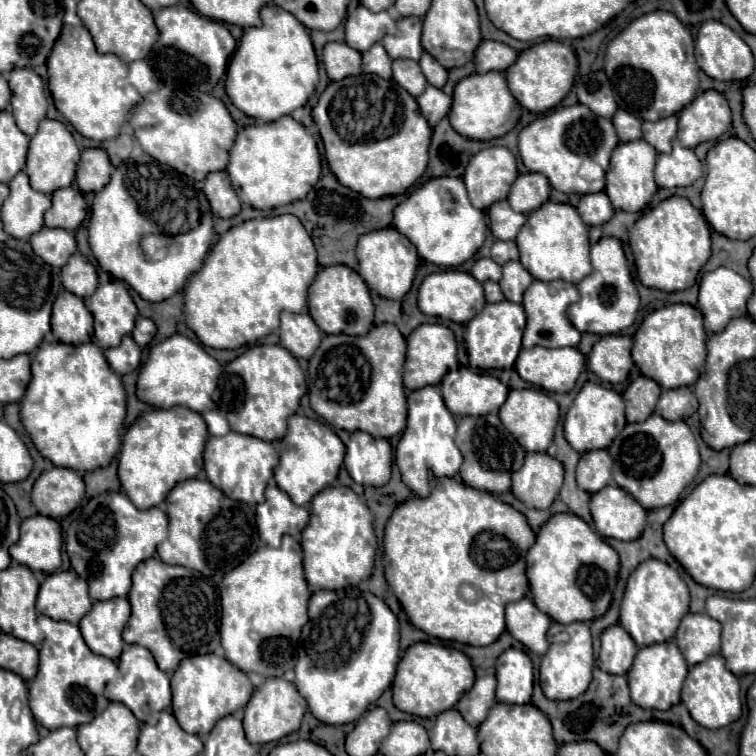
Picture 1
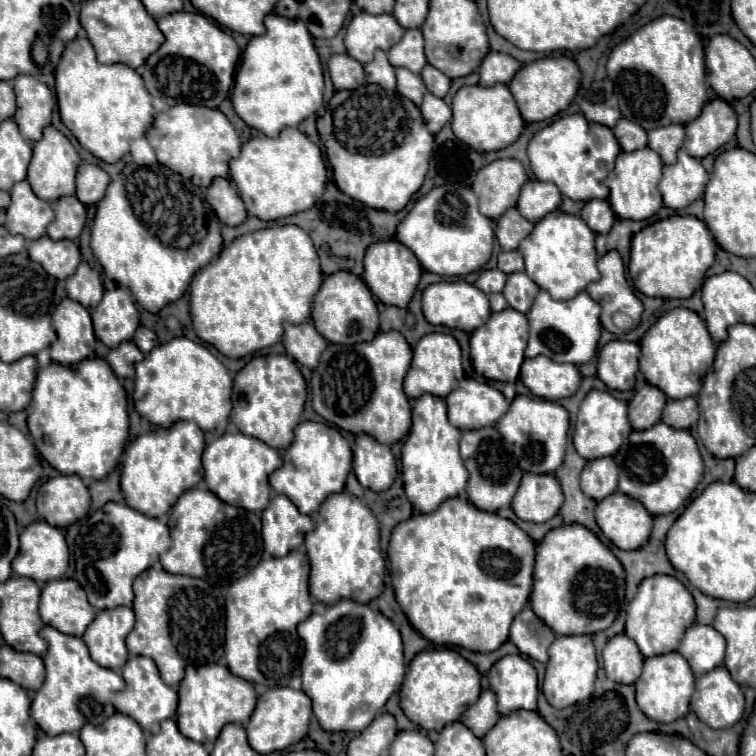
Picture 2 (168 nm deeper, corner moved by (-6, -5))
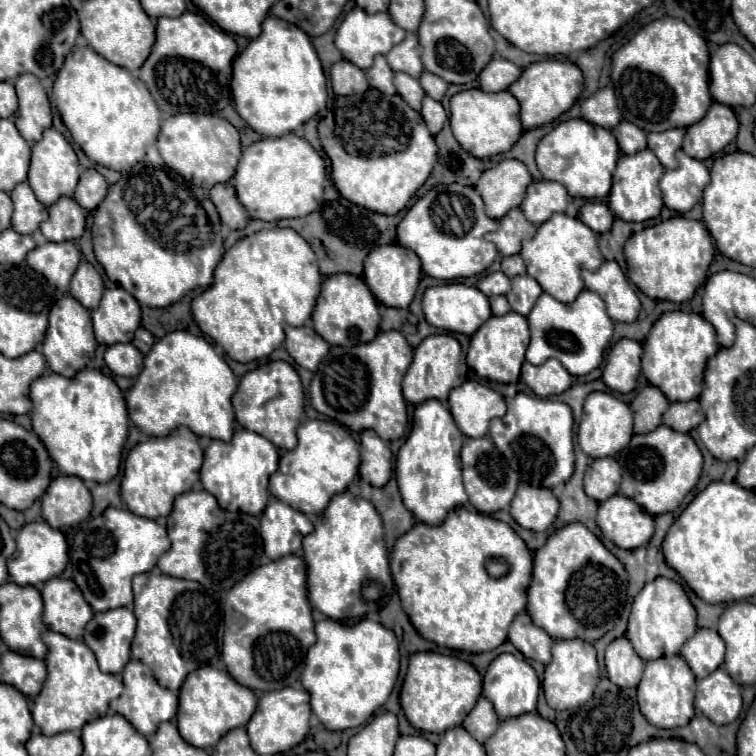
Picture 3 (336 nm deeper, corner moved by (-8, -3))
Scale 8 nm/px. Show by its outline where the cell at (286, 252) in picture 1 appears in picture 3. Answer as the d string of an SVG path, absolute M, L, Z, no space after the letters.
M264 229L240 239L230 247L214 271L214 283L192 301L192 315L200 331L208 335L224 353L240 363L268 357L284 343L284 325L302 327L316 305L322 275L312 247L294 229Z

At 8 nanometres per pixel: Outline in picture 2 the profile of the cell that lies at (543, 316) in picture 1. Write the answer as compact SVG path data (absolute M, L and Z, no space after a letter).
M540 291L534 299L534 305L526 313L530 321L530 339L524 351L526 357L546 355L558 363L574 363L582 365L596 355L598 339L600 339L600 305L590 299L586 291L578 293L568 301L556 301L548 291Z

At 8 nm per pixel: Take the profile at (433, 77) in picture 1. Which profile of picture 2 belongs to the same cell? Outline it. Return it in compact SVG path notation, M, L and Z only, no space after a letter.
M426 65L420 75L422 75L428 91L434 93L436 97L444 97L444 95L448 93L448 89L450 89L450 79L448 79L442 71L438 71L436 67Z

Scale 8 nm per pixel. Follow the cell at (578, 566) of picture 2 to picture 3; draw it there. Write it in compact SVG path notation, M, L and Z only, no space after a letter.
M568 523L548 537L544 547L534 553L534 571L528 587L528 615L536 627L548 631L554 639L584 639L594 643L614 627L626 603L626 571L624 565L602 545L602 541L582 523Z

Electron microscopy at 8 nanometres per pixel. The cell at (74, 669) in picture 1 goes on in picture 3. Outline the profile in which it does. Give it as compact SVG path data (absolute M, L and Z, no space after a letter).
M50 629L42 633L42 639L48 647L48 677L32 707L34 723L42 729L42 733L56 735L60 731L78 731L84 723L106 715L110 701L116 699L124 689L122 679L118 675L102 673L98 669L94 653L82 641L68 639L66 635Z

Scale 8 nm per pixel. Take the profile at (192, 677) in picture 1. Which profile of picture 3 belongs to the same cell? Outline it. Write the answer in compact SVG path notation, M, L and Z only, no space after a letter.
M200 667L182 683L180 709L178 709L178 731L182 739L198 749L214 747L222 735L230 729L244 727L256 709L256 697L248 687L240 687L226 671L214 667Z

